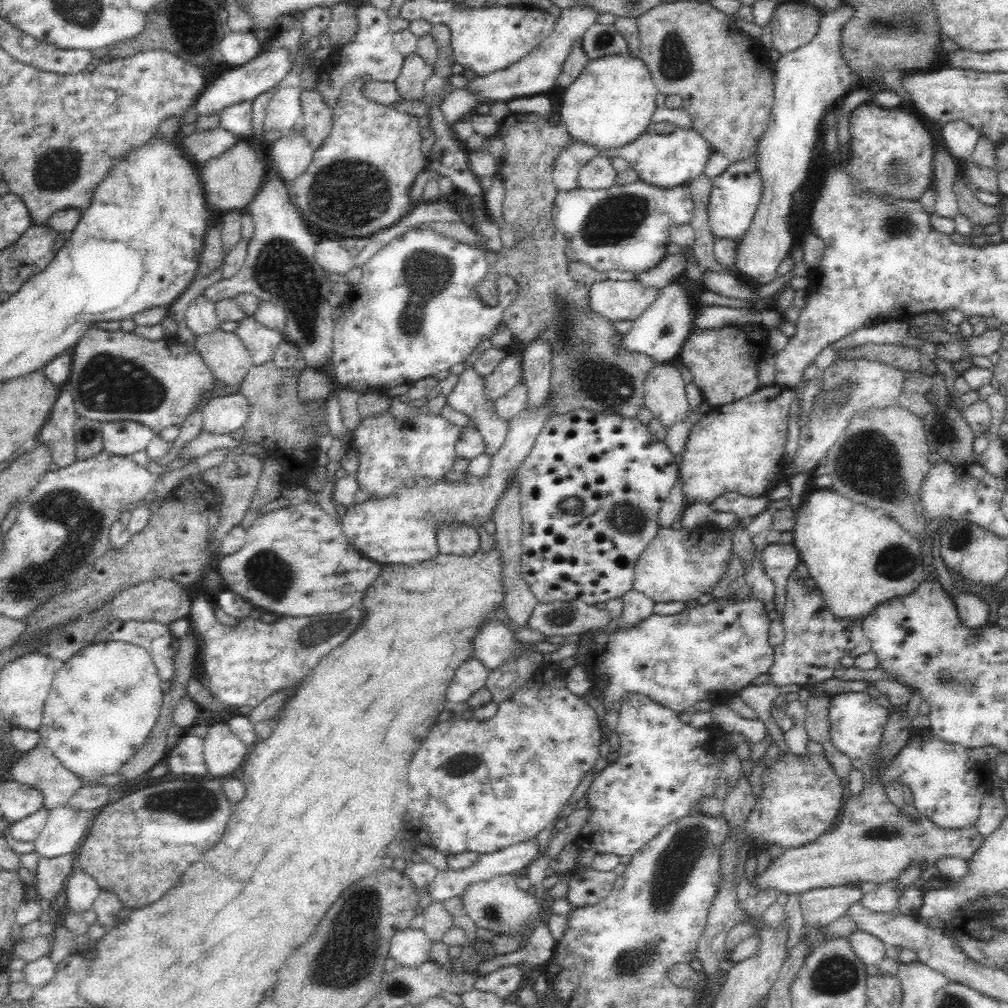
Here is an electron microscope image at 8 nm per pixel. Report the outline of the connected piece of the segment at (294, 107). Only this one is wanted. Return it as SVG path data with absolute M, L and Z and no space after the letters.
M289 84L279 88L270 99L265 116L264 128L286 132L300 122L300 86Z

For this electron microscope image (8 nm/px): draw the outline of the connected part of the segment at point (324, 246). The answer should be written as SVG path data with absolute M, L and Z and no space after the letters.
M322 239L315 248L315 258L328 275L335 273L344 277L355 268L354 258L340 246L338 240Z

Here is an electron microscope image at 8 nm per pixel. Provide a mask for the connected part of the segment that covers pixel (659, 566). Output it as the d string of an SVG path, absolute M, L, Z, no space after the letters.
M746 516L726 528L710 530L704 526L704 534L716 534L714 538L704 540L702 548L698 545L699 527L679 529L661 528L652 542L645 548L635 564L633 589L651 598L654 602L689 602L700 596L712 594L713 588L727 575L729 560L735 546L733 532L738 527L747 527L752 517Z

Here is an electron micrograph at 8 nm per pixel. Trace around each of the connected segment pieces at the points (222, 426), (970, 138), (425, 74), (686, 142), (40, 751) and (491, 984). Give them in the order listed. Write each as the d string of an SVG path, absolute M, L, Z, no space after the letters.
M242 393L218 396L201 408L203 430L212 434L228 434L243 427L249 415L249 406Z
M955 120L944 123L941 128L942 143L950 154L961 161L970 158L980 133L964 120Z
M414 54L406 57L400 74L394 80L398 100L413 101L420 100L426 96L425 84L428 78L433 75L433 68L424 63L420 55Z
M680 128L667 135L646 132L626 146L602 151L601 154L606 157L621 156L629 162L629 167L638 175L638 180L664 189L690 184L693 178L702 174L711 155L710 144L698 131Z
M39 744L33 750L18 755L10 767L10 774L12 781L34 787L40 791L44 810L69 806L69 800L83 785L82 779L78 775L65 769L48 748Z
M523 964L508 965L501 966L494 972L479 973L475 988L495 992L498 996L506 998L523 984L523 967Z

